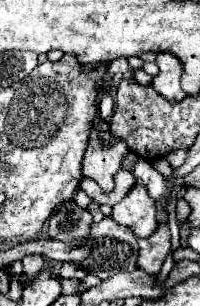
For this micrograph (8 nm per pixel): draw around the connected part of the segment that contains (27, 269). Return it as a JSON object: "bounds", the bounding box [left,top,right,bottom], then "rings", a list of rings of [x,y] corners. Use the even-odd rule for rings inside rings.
{"bounds":[23,255,43,279],"rings":[[[27,255],[25,259],[23,259],[23,273],[29,277],[29,279],[33,279],[33,275],[35,273],[39,273],[43,269],[43,257],[41,255]]]}

